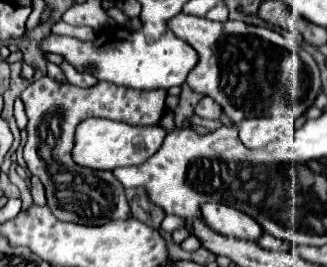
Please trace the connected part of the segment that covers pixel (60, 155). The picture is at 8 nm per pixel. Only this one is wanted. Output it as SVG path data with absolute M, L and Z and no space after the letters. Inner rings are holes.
M48 76L34 80L22 92L22 102L28 114L28 142L24 146L26 168L44 184L48 208L58 220L100 226L112 220L128 220L132 216L124 186L110 170L90 170L72 160L74 130L90 116L112 118L136 126L158 124L166 112L164 100L166 92L132 92L132 88L120 88L112 82L98 82L92 88L78 88L72 84L58 84Z

